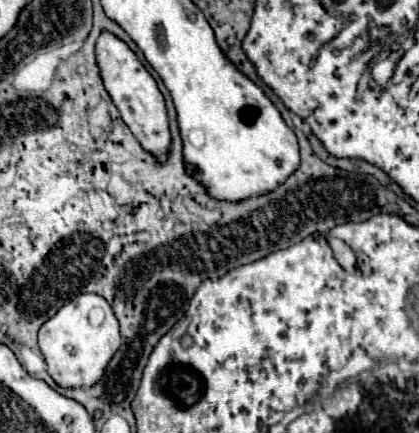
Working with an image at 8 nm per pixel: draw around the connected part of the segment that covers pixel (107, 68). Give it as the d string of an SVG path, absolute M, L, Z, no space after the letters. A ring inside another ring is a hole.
M103 32L99 36L97 46L95 46L95 54L97 54L99 68L101 68L103 84L105 84L107 92L109 92L109 96L113 98L117 110L121 112L123 122L129 126L129 130L139 140L139 144L159 164L167 162L173 138L171 138L171 130L169 130L169 118L167 118L167 110L165 110L165 100L163 100L163 94L159 92L155 80L145 70L145 66L137 60L137 56L129 50L129 46L125 42L121 42L117 36L109 34L109 32Z

